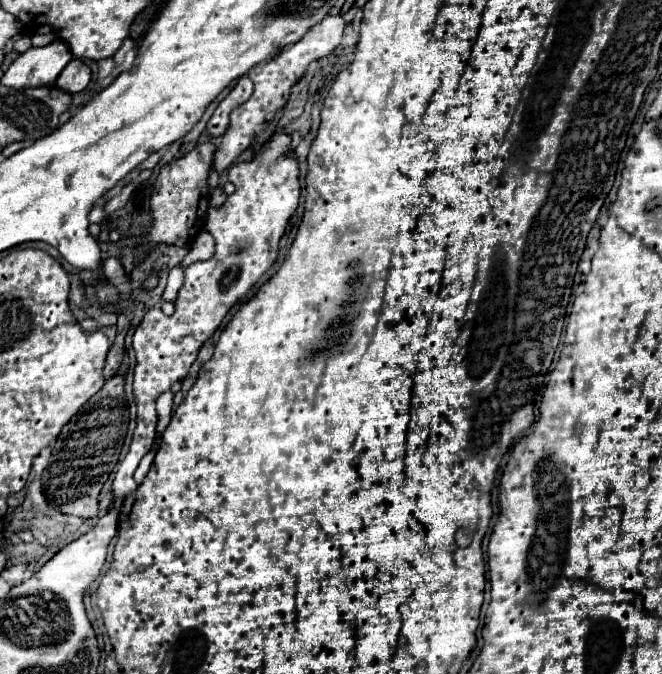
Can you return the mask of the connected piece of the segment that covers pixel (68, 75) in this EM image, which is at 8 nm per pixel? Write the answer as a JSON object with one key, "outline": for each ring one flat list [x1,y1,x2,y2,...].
{"outline":[[72,59,64,69,62,73,58,75,56,79,56,87,60,87,62,91,68,91,68,93,78,93,82,91,90,81,90,69,86,63,82,63,80,59]]}

